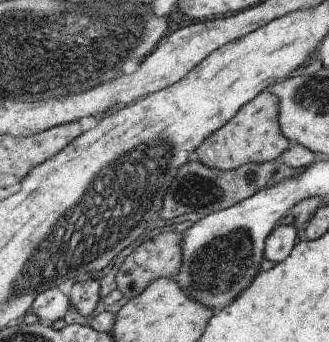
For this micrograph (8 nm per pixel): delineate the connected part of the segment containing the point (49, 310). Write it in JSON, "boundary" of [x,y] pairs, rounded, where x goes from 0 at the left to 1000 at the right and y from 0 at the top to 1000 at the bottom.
{"boundary":[[[158,839],[119,854],[97,892],[100,915],[119,924],[119,936],[143,953],[158,953],[179,930],[195,930],[201,912],[216,904],[210,865],[198,865],[176,839]]]}

